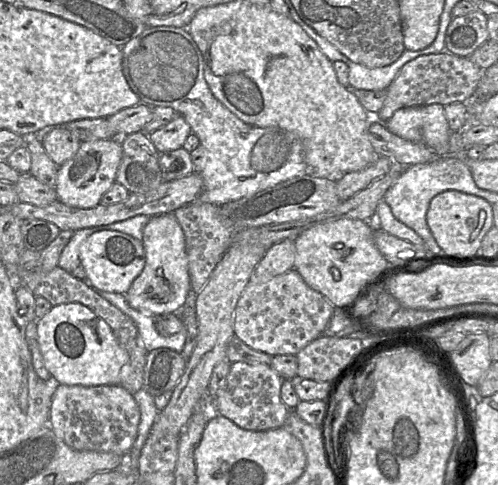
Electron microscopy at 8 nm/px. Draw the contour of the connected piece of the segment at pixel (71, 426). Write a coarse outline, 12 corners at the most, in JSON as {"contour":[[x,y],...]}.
{"contour":[[55,384],[49,427],[74,450],[129,453],[140,410],[120,385]]}

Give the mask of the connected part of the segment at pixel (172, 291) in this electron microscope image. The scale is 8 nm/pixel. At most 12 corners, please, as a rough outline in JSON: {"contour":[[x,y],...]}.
{"contour":[[173,213],[143,230],[145,266],[123,295],[151,315],[178,313],[191,284]]}

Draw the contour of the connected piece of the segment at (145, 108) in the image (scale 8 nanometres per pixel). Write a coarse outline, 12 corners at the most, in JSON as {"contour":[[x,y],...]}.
{"contour":[[144,103],[107,117],[116,136],[142,131],[153,108]]}

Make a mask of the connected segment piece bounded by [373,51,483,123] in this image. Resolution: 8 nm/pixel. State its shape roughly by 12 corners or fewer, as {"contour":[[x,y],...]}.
{"contour":[[444,51],[406,63],[373,118],[474,100],[482,71]]}

